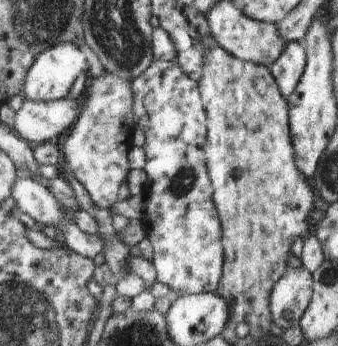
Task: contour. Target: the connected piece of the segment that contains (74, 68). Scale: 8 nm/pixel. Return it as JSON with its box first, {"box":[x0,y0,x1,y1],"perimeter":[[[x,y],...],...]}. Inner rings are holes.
{"box":[23,43,88,101],"perimeter":[[[60,43],[36,55],[33,66],[27,70],[23,84],[23,98],[35,101],[53,101],[68,97],[68,92],[82,72],[88,71],[85,55],[74,43]]]}

